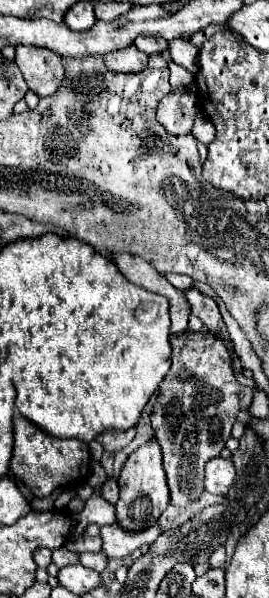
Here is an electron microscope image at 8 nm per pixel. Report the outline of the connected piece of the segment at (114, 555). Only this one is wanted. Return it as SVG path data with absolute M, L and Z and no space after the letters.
M158 523L142 533L130 533L130 531L120 529L118 525L104 525L100 529L102 551L108 555L108 559L124 559L134 549L142 545L152 545L160 537L160 533L162 529Z

